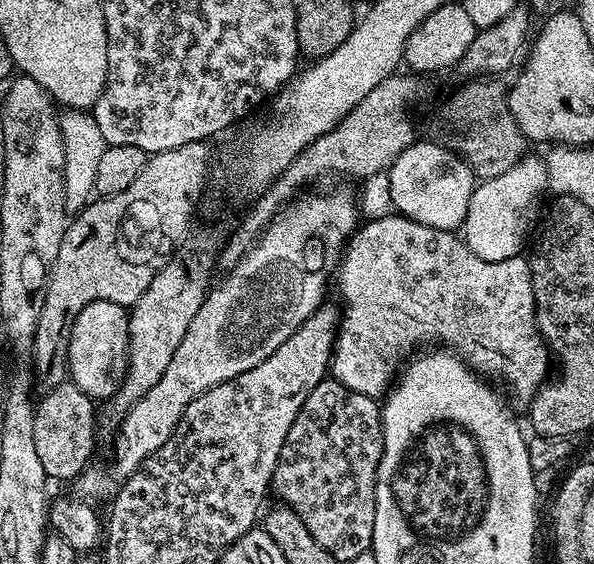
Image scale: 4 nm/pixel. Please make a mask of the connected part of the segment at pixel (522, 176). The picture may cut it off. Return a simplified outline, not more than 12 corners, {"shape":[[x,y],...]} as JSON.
{"shape":[[531,153],[466,200],[461,238],[481,261],[522,256],[547,191]]}

